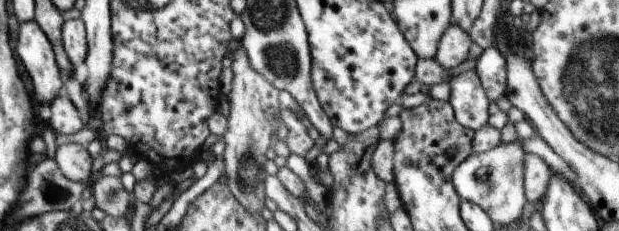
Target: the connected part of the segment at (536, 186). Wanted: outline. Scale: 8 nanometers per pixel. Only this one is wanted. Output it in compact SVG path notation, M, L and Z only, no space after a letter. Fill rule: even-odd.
M527 154L524 163L524 188L529 202L542 199L547 191L552 171L549 165L536 154Z

